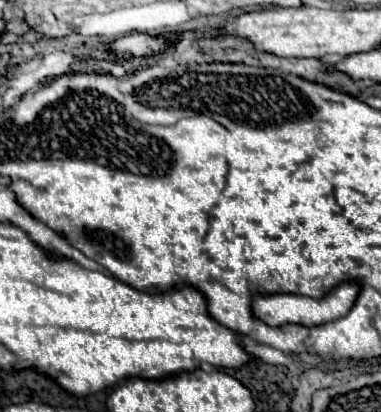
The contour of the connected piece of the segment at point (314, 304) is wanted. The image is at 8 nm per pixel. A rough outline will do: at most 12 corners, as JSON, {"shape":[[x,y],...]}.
{"shape":[[347,281],[323,299],[253,295],[253,317],[271,327],[315,327],[345,317],[361,291]]}

